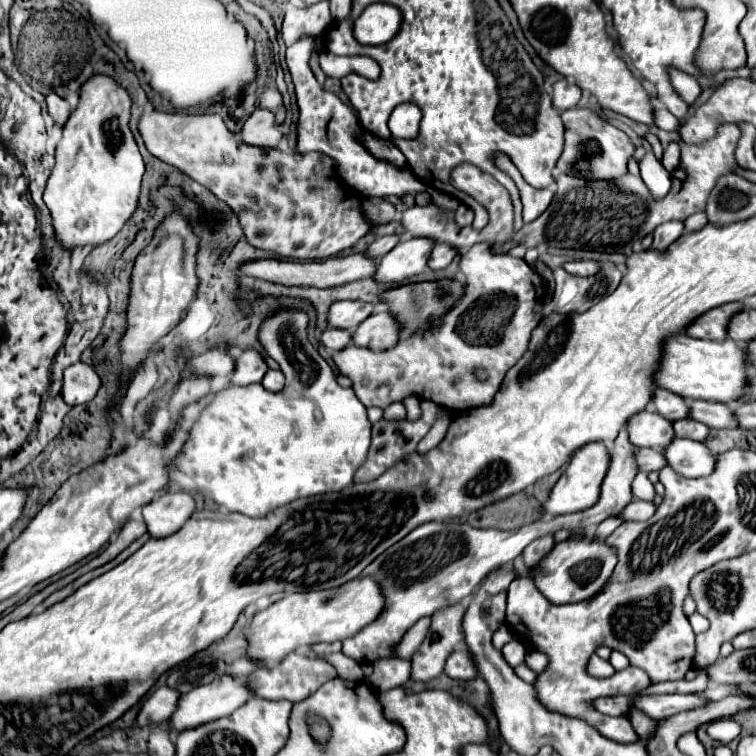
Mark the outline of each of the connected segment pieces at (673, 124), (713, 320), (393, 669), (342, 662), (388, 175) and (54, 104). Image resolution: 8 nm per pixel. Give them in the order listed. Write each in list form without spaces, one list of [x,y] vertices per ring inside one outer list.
[[[666,109],[654,111],[654,122],[658,128],[666,131],[676,131],[680,127],[679,120]]]
[[[736,303],[736,305],[720,305],[720,309],[712,309],[710,313],[704,313],[696,321],[692,321],[692,325],[688,325],[684,329],[684,333],[688,337],[696,337],[696,339],[724,341],[726,339],[726,327],[728,327],[730,317],[734,313],[738,313],[742,307],[744,307],[742,303]]]
[[[396,657],[394,661],[378,661],[368,683],[374,691],[388,691],[394,687],[404,687],[412,677],[412,663]]]
[[[332,653],[332,655],[326,655],[322,659],[332,661],[332,665],[338,671],[338,677],[342,677],[344,681],[354,681],[354,683],[364,681],[364,673],[362,673],[360,665],[356,665],[356,661],[352,661],[350,657],[344,657],[344,653]]]
[[[302,35],[294,45],[286,49],[286,63],[292,73],[292,81],[296,87],[296,99],[300,107],[300,119],[298,119],[298,151],[308,153],[308,151],[318,151],[326,153],[332,159],[338,161],[340,175],[352,189],[356,189],[362,195],[378,195],[378,197],[390,197],[390,195],[406,195],[406,193],[418,193],[426,191],[426,185],[410,171],[410,169],[396,169],[394,165],[380,161],[372,157],[364,145],[360,143],[362,127],[358,123],[358,117],[348,107],[344,105],[334,93],[326,91],[320,87],[316,81],[314,73],[308,67],[308,61],[312,53],[316,51],[316,37],[312,35]]]
[[[48,93],[46,95],[46,107],[48,107],[48,113],[50,117],[56,121],[56,123],[64,123],[68,119],[68,113],[70,113],[70,105],[56,93]]]

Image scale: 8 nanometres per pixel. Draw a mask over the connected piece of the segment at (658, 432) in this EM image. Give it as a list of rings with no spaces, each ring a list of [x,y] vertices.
[[[650,403],[644,411],[636,413],[626,423],[628,439],[634,447],[652,447],[660,449],[674,439],[674,429],[668,419],[656,415],[654,405]]]

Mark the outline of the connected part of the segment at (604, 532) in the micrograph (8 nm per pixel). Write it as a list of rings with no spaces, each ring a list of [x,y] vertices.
[[[613,515],[604,520],[597,528],[594,537],[598,540],[604,540],[608,537],[618,526],[620,526],[620,517],[618,515]]]

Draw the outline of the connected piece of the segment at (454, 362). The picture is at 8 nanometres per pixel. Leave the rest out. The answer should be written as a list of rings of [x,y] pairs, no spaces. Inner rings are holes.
[[[488,243],[474,245],[470,251],[466,251],[462,255],[460,269],[468,281],[468,297],[464,297],[464,301],[460,301],[460,305],[456,305],[456,309],[448,313],[448,317],[444,317],[444,325],[440,325],[436,333],[416,333],[416,337],[402,335],[398,345],[386,351],[370,351],[364,347],[348,345],[332,355],[334,365],[342,375],[352,379],[352,387],[358,399],[366,407],[376,405],[386,409],[390,403],[408,397],[408,393],[416,393],[420,399],[428,399],[456,411],[486,405],[498,391],[506,371],[524,355],[532,329],[544,317],[546,285],[544,281],[540,285],[540,275],[524,259],[516,259],[510,255],[494,255]],[[476,371],[484,371],[486,379],[478,379]]]

